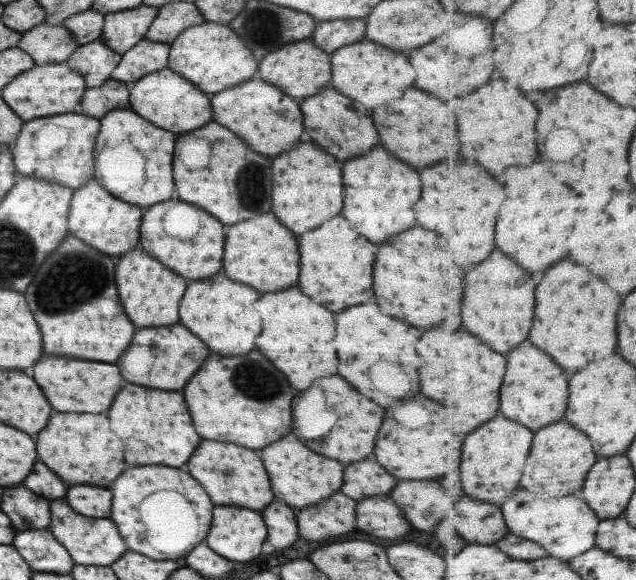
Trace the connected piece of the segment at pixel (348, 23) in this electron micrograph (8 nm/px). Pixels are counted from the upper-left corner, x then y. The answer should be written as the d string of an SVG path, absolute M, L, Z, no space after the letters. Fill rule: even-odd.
M334 20L334 22L318 22L312 32L312 42L326 53L346 44L354 44L365 39L365 28L362 20Z

